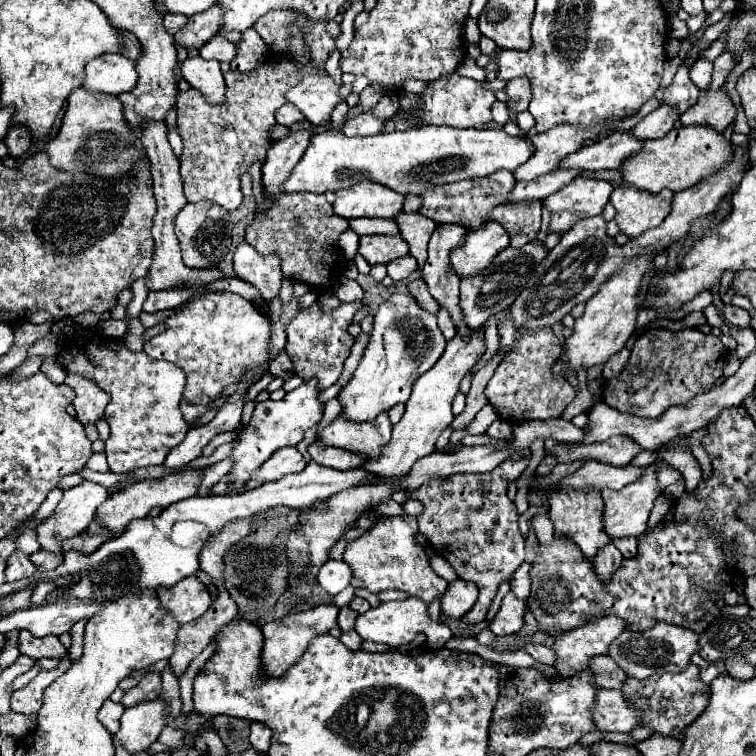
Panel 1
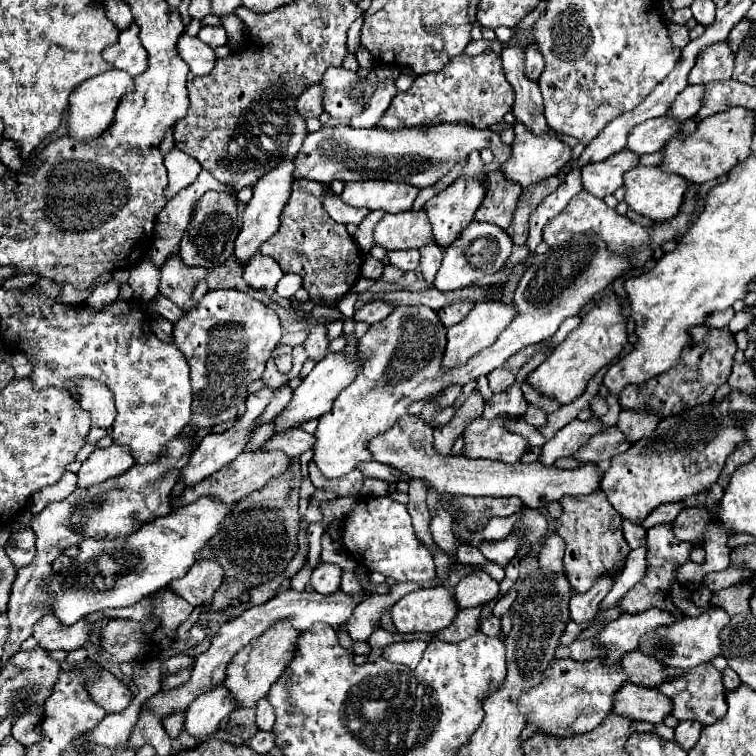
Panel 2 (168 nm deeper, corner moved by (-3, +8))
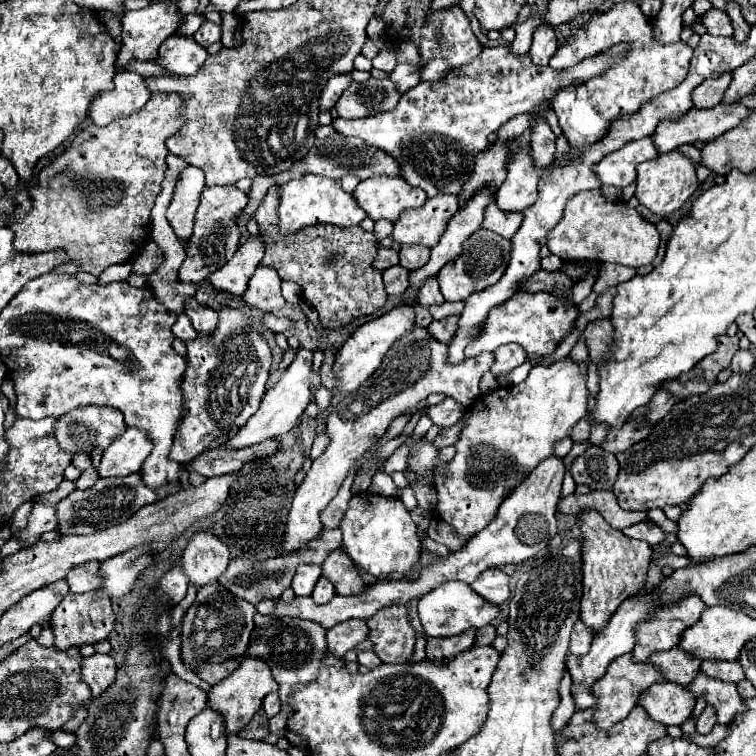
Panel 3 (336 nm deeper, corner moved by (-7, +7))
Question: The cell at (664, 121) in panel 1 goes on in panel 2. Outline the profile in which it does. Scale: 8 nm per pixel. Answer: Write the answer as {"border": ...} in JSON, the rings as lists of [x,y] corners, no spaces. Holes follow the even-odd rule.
{"border":[[[688,85],[682,93],[678,93],[678,97],[674,99],[674,103],[666,115],[676,119],[676,121],[696,117],[698,109],[700,109],[702,93],[704,93],[704,85]]]}

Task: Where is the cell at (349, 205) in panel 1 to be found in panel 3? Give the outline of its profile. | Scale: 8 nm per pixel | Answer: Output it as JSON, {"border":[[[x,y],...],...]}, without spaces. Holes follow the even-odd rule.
{"border":[[[378,174],[378,176],[370,176],[366,180],[362,180],[356,190],[354,190],[354,198],[356,202],[364,208],[364,212],[368,214],[368,218],[372,218],[374,222],[380,218],[386,218],[390,222],[396,222],[402,210],[408,208],[420,208],[426,202],[426,194],[420,188],[412,188],[410,184],[404,182],[404,178],[400,176],[386,176],[386,174]]]}

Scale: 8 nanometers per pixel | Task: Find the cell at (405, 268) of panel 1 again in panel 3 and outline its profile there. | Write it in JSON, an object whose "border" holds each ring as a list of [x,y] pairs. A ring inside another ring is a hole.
{"border":[[[402,246],[400,248],[400,266],[408,270],[416,270],[424,266],[430,258],[430,248],[426,246]]]}

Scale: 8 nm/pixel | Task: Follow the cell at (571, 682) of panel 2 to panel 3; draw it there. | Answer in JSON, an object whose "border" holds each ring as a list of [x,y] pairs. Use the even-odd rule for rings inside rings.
{"border":[[[624,654],[620,658],[614,658],[606,670],[606,674],[592,686],[592,694],[598,696],[598,704],[596,704],[596,714],[594,714],[594,722],[600,728],[610,728],[612,724],[616,724],[618,720],[624,720],[630,710],[638,704],[638,698],[644,690],[648,690],[652,684],[662,682],[662,672],[656,670],[650,664],[642,664],[642,662],[634,662],[632,654]]]}

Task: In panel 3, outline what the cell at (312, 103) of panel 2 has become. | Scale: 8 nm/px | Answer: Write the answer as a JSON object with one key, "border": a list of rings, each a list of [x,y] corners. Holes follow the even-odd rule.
{"border":[[[334,74],[332,78],[328,78],[322,96],[320,96],[320,108],[324,110],[332,110],[332,106],[338,102],[340,94],[348,88],[348,84],[352,82],[352,74]]]}

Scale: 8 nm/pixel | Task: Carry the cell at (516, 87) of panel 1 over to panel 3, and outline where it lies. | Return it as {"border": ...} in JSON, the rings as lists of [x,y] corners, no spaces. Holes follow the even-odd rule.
{"border":[[[540,24],[536,28],[532,46],[530,46],[530,56],[532,62],[536,66],[548,66],[550,58],[554,56],[554,52],[558,50],[558,42],[556,42],[556,30],[550,24]]]}

